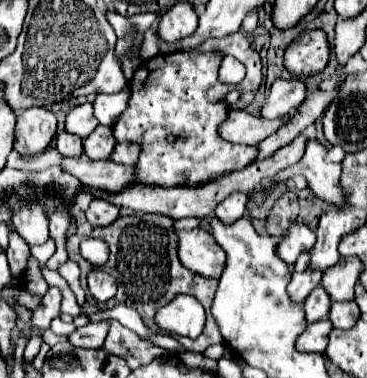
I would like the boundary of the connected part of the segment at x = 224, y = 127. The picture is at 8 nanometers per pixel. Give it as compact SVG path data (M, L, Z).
M231 110L229 118L221 124L219 132L227 142L257 144L257 142L263 142L269 134L273 134L281 126L285 126L291 118L293 118L293 114L281 116L277 120L269 120L269 118L253 116L245 110Z

